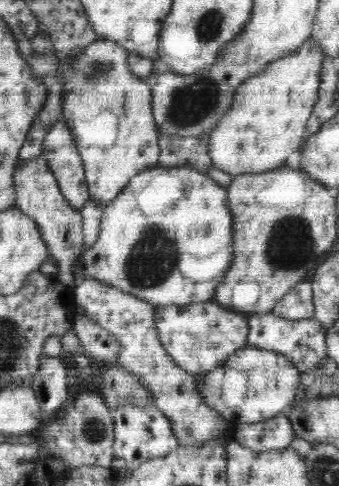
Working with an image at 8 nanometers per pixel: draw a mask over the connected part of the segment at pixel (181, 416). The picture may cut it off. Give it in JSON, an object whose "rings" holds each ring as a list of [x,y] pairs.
{"rings":[[[80,278],[73,287],[75,292],[75,302],[81,307],[87,316],[90,316],[102,328],[108,330],[116,341],[121,345],[120,353],[117,355],[118,365],[124,372],[128,372],[136,378],[142,386],[152,394],[153,401],[156,406],[170,418],[172,428],[176,438],[178,438],[178,446],[201,446],[208,440],[216,436],[223,437],[223,433],[229,428],[227,423],[218,416],[214,408],[209,404],[202,402],[202,396],[197,391],[197,379],[189,372],[182,370],[176,364],[170,355],[167,354],[166,348],[158,338],[156,324],[154,324],[154,311],[156,306],[148,303],[132,294],[128,294],[110,284],[92,279]]]}

